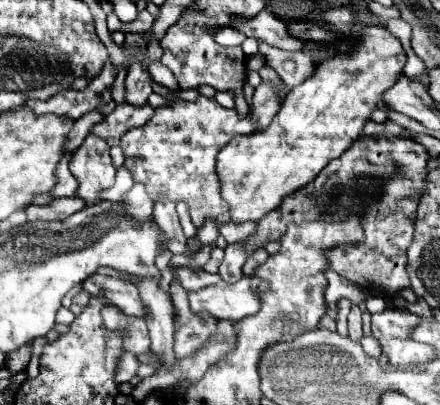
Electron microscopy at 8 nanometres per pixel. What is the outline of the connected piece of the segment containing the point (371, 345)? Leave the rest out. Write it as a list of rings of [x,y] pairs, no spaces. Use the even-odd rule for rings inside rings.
[[[372,335],[363,336],[361,339],[361,345],[364,351],[368,355],[375,357],[375,358],[380,357],[382,353],[381,345]]]

